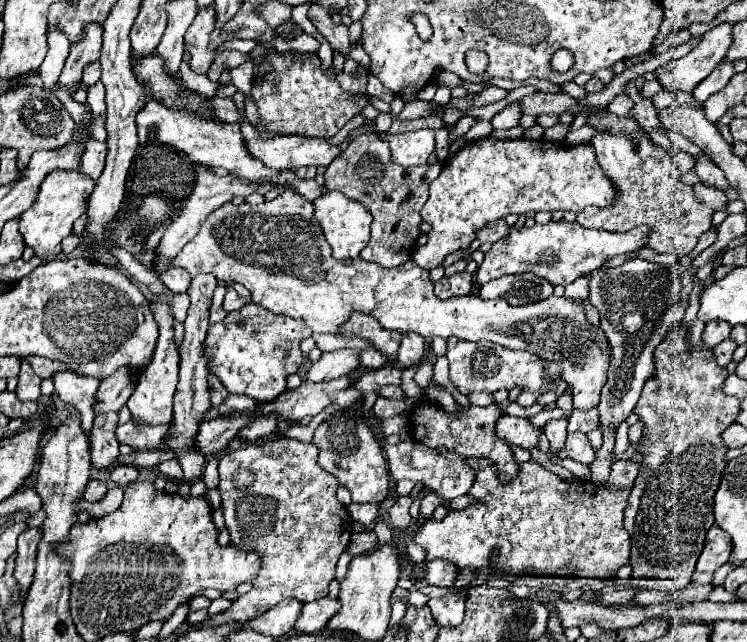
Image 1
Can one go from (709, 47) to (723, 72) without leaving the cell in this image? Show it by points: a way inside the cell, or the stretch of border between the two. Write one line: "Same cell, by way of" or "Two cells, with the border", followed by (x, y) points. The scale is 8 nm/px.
Two cells, with the border (692, 93), (694, 88), (704, 78), (707, 78), (712, 73), (712, 70), (724, 60)

